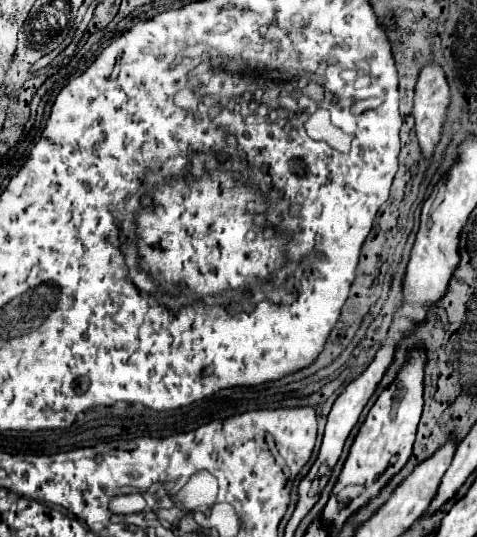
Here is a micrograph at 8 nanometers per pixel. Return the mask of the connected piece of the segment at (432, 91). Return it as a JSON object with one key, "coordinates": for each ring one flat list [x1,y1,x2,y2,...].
{"coordinates":[[426,65,420,71,414,95,416,135,426,159,434,153,434,147,440,139,448,101,450,101,450,91,442,69,440,67,436,69,436,65]]}

